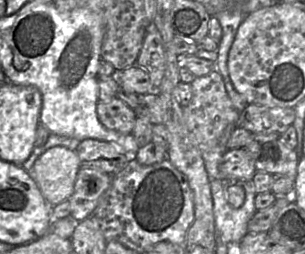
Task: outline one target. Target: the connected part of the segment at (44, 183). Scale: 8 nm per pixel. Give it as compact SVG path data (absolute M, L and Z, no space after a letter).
M55 146L36 159L30 176L44 199L54 207L73 194L79 168L75 151Z

